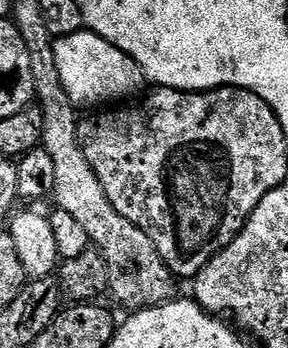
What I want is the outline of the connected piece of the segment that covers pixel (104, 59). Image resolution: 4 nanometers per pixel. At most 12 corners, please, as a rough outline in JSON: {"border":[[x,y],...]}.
{"border":[[83,29],[57,38],[58,77],[78,109],[145,90],[143,69]]}

